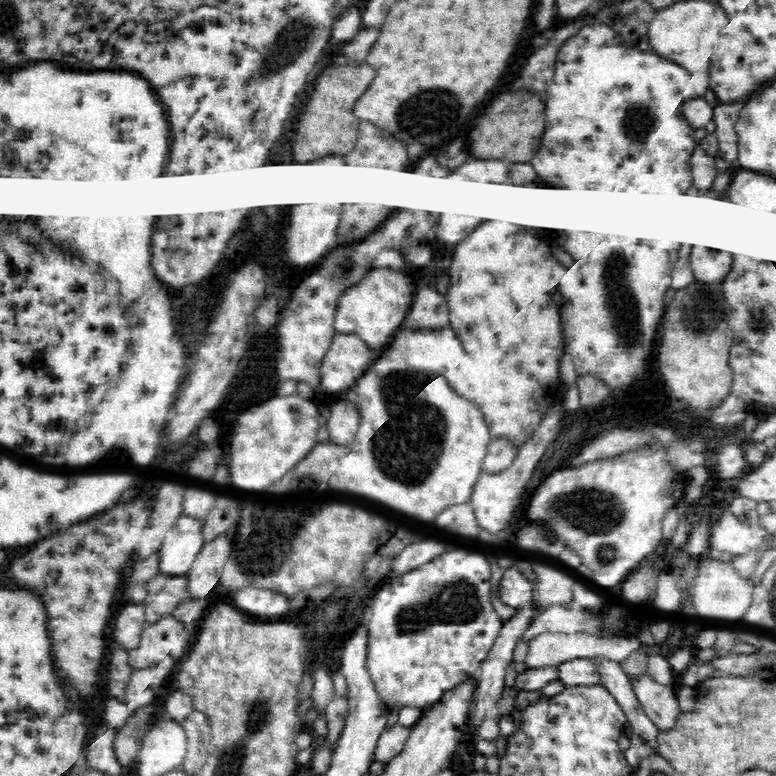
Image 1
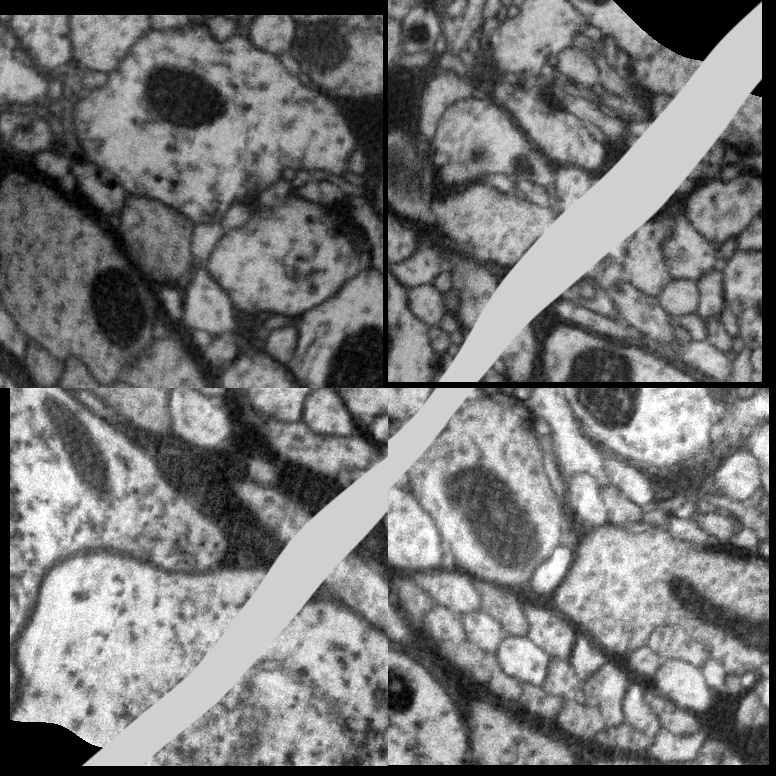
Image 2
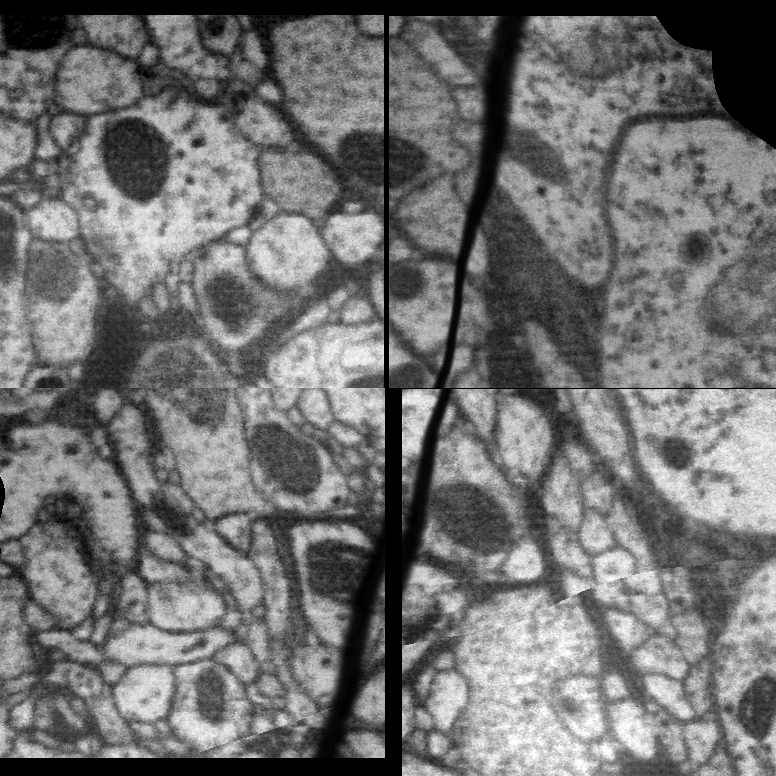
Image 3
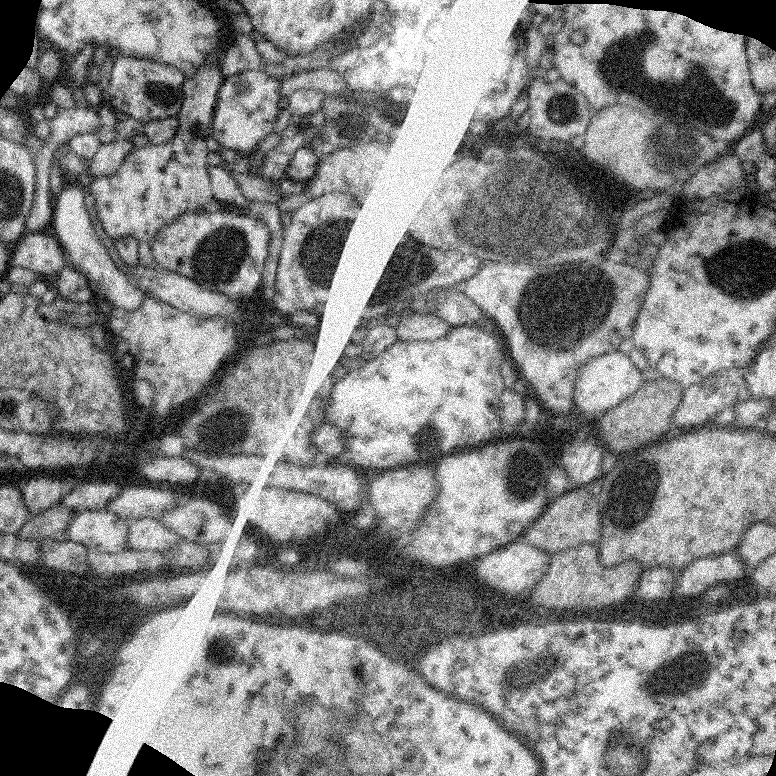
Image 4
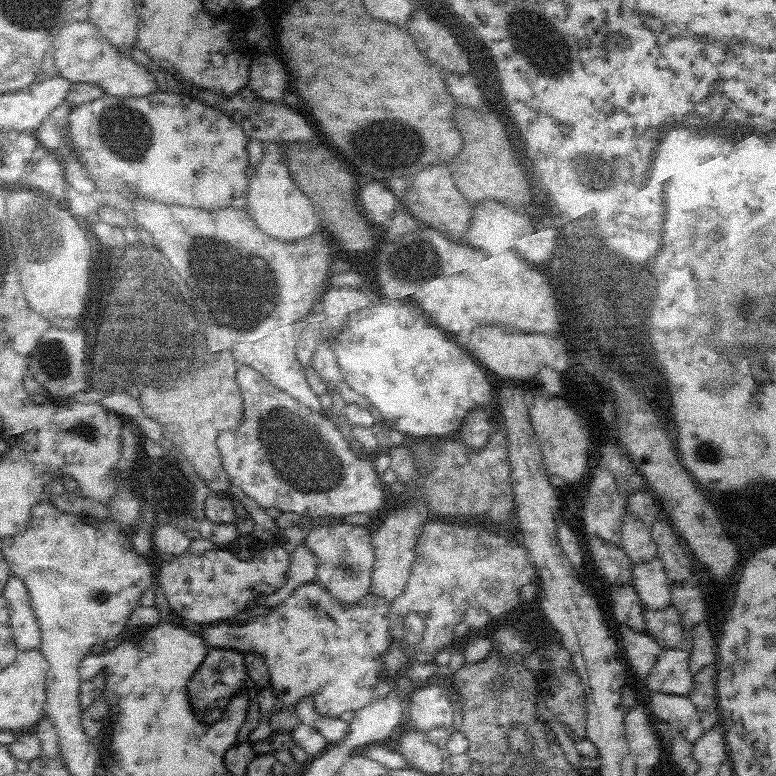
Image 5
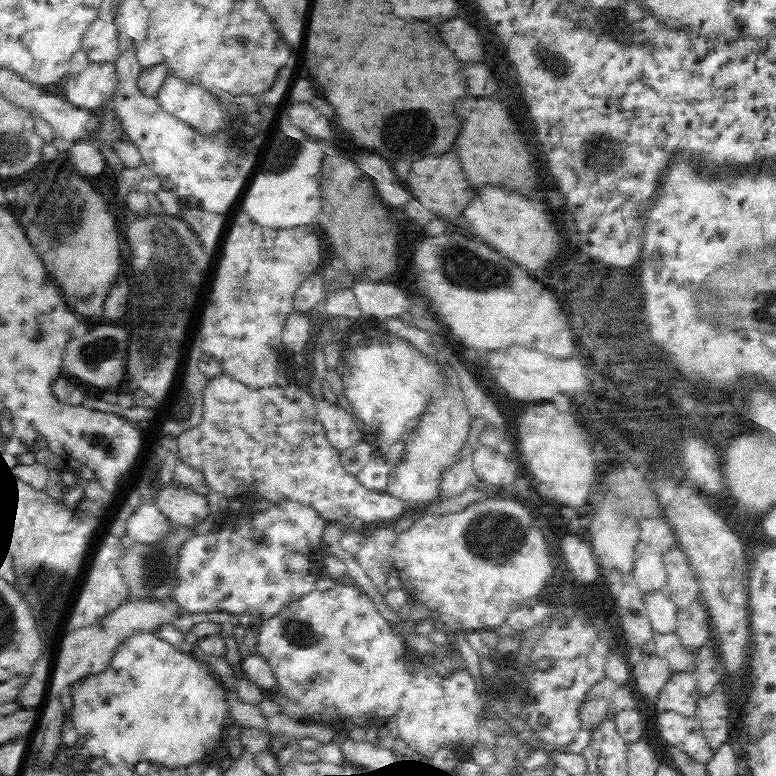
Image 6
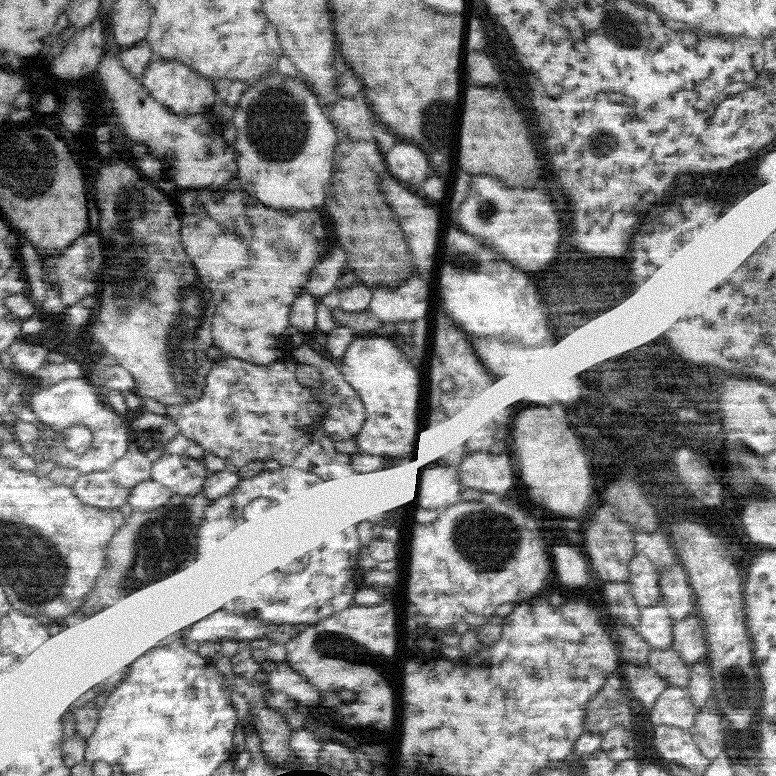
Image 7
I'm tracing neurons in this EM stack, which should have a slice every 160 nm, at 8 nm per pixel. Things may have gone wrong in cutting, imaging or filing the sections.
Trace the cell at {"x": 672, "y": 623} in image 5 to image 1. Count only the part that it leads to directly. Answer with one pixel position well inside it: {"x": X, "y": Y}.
{"x": 162, "y": 595}

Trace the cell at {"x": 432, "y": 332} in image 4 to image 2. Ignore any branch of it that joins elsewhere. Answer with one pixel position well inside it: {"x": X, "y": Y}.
{"x": 427, "y": 304}

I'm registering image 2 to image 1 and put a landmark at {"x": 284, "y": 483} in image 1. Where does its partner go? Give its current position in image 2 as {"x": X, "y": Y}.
{"x": 437, "y": 508}

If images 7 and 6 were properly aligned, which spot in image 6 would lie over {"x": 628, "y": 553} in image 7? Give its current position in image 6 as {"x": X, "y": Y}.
{"x": 640, "y": 548}

